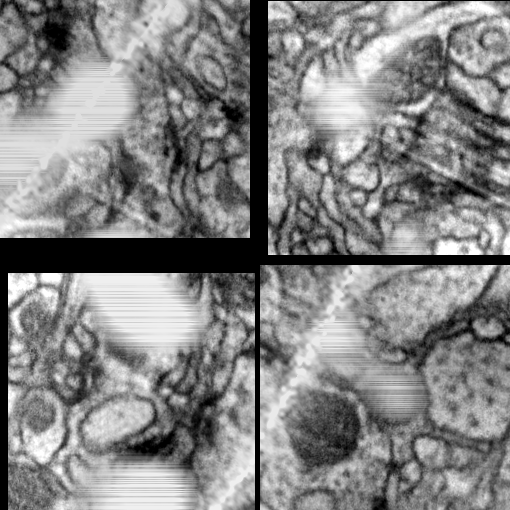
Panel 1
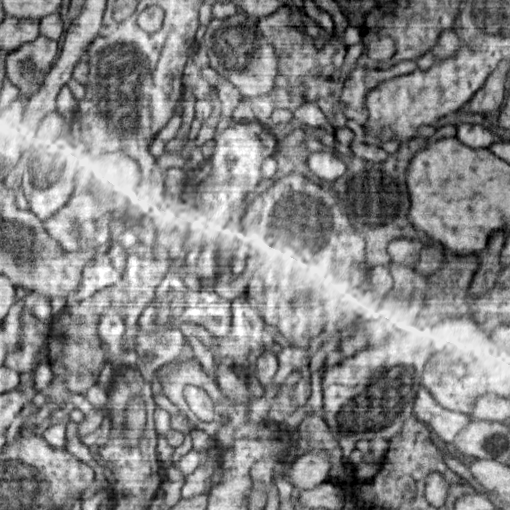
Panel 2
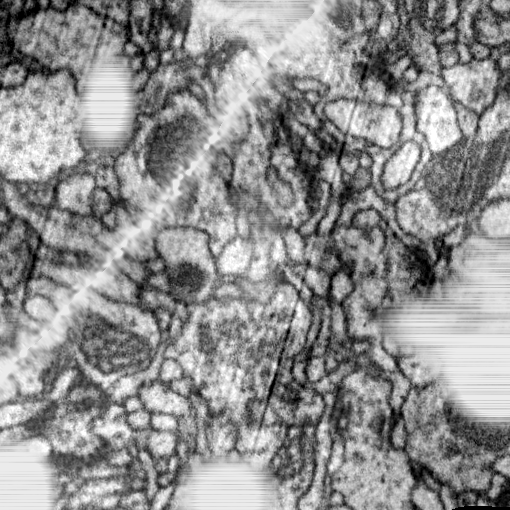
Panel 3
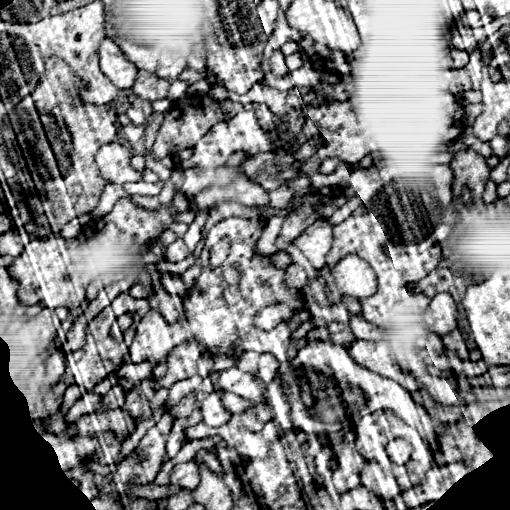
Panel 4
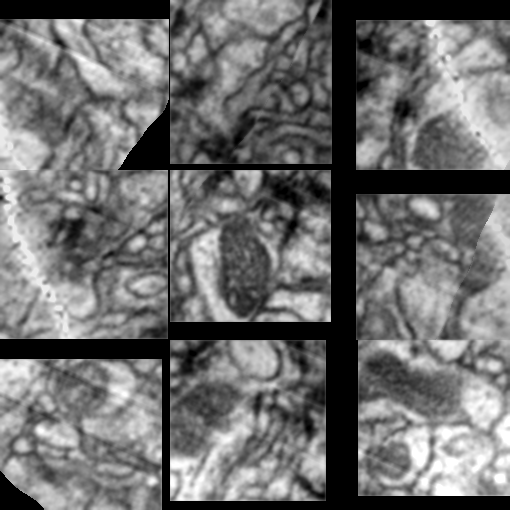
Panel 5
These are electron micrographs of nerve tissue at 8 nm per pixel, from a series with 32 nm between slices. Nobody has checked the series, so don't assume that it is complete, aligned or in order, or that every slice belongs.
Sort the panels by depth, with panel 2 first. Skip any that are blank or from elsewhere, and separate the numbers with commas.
2, 5, 1, 4, 3

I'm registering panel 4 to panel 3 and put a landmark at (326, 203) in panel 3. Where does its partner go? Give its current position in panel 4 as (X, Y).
(301, 138)

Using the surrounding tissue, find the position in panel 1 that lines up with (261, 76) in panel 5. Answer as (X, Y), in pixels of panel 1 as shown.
(293, 195)

